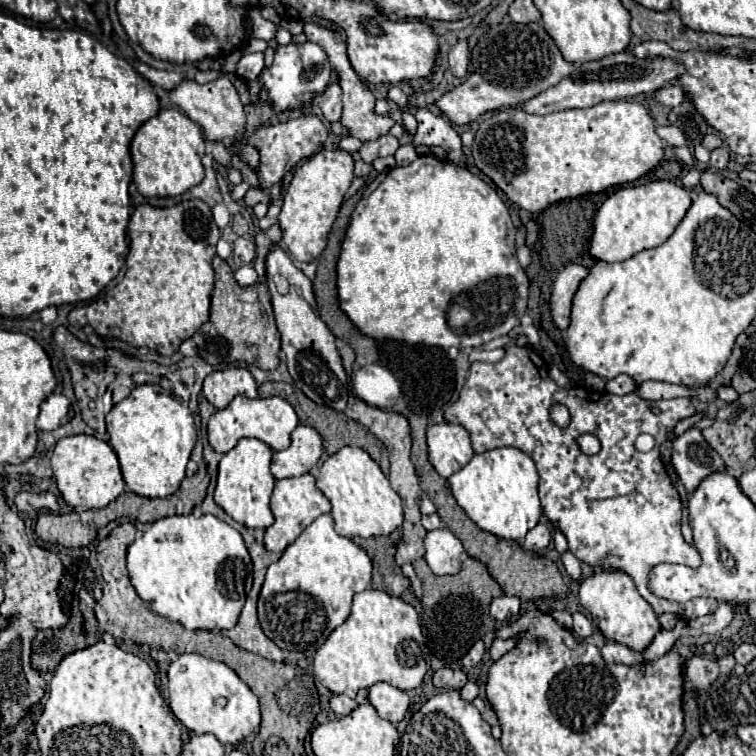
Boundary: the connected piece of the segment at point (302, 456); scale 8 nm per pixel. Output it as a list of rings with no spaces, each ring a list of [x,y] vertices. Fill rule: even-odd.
[[[297,425],[291,433],[291,445],[273,453],[271,473],[275,479],[301,477],[309,473],[321,459],[323,443],[321,435],[309,425]]]

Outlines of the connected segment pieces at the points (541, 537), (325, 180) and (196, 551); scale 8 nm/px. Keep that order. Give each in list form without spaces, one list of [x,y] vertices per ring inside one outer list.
[[[539,521],[539,523],[527,533],[523,547],[525,547],[527,551],[539,553],[539,551],[543,551],[543,549],[549,545],[549,541],[551,541],[551,529],[549,529],[549,525],[547,525],[545,521]]]
[[[323,149],[319,153],[315,153],[313,157],[309,157],[295,173],[293,173],[293,179],[287,187],[287,193],[283,197],[283,207],[281,207],[281,213],[279,213],[279,227],[283,231],[283,243],[287,245],[291,257],[295,261],[315,261],[321,251],[325,249],[327,245],[327,233],[339,213],[339,207],[341,207],[341,201],[353,181],[353,157],[347,153],[347,151],[341,151],[341,149]]]
[[[173,515],[173,517],[163,517],[155,523],[151,523],[151,527],[141,535],[141,539],[135,539],[129,549],[127,549],[127,571],[129,571],[129,579],[137,591],[137,595],[147,601],[153,611],[169,621],[177,621],[181,623],[185,629],[233,629],[233,625],[237,623],[237,617],[245,605],[245,597],[247,597],[247,581],[251,577],[251,571],[253,571],[253,563],[251,563],[251,557],[247,553],[247,547],[243,543],[243,537],[239,535],[237,529],[233,529],[231,525],[227,525],[225,521],[213,517],[213,515],[201,515],[201,517],[193,517],[193,515]]]

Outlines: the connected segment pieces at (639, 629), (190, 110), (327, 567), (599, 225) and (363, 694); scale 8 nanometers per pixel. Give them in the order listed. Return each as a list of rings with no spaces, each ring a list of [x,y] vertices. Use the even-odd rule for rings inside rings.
[[[601,571],[593,573],[591,579],[583,579],[579,589],[579,603],[591,613],[591,619],[597,623],[603,637],[613,639],[637,653],[643,653],[653,637],[661,631],[655,611],[637,593],[633,581],[621,571]]]
[[[235,51],[226,57],[226,63],[222,67],[222,74],[219,79],[215,81],[209,81],[209,83],[197,83],[193,79],[183,79],[175,89],[167,91],[169,99],[181,107],[185,111],[185,115],[195,121],[203,131],[205,131],[205,137],[209,141],[221,141],[225,143],[225,147],[231,151],[231,153],[241,153],[243,159],[255,169],[259,165],[259,151],[247,143],[243,143],[241,149],[235,149],[233,147],[233,141],[235,139],[243,139],[243,133],[245,133],[245,113],[243,113],[243,103],[233,87],[233,83],[228,78],[229,72],[236,71],[236,65],[241,58],[241,51]]]
[[[321,515],[317,517],[305,531],[295,539],[281,555],[281,559],[273,565],[269,565],[265,583],[259,593],[259,621],[263,627],[263,633],[281,649],[287,651],[301,651],[307,657],[313,657],[319,645],[329,637],[329,633],[341,625],[351,611],[351,599],[357,591],[365,591],[371,585],[371,559],[369,555],[357,547],[351,539],[341,537],[333,529],[333,517]]]
[[[651,181],[647,185],[621,187],[605,199],[593,221],[593,237],[589,253],[595,259],[613,263],[625,261],[639,251],[665,243],[691,207],[689,191],[673,181]]]
[[[361,689],[355,699],[351,699],[347,695],[333,695],[331,701],[329,701],[329,707],[335,715],[343,717],[343,715],[349,715],[355,707],[359,707],[363,703],[367,703],[367,689]]]

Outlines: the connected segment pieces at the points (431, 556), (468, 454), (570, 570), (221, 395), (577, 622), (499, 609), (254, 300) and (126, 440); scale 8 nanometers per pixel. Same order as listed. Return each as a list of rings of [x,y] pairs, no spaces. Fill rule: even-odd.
[[[447,527],[425,535],[425,561],[435,575],[457,575],[461,571],[461,553],[461,541]]]
[[[439,423],[427,429],[429,461],[441,477],[451,477],[473,457],[471,437],[461,425]]]
[[[570,551],[563,553],[561,560],[567,574],[575,581],[580,581],[582,579],[581,562]]]
[[[229,367],[207,375],[203,381],[203,393],[213,407],[225,409],[237,395],[257,397],[257,383],[247,369]]]
[[[573,613],[573,631],[579,637],[589,637],[593,633],[593,625],[591,625],[591,621],[587,621],[587,617],[583,613]]]
[[[509,595],[495,597],[495,599],[491,601],[489,613],[491,613],[491,617],[497,619],[499,623],[511,621],[511,619],[519,617],[519,599],[517,599],[517,597],[509,597]]]
[[[213,259],[215,287],[211,293],[211,319],[191,337],[197,345],[199,357],[213,367],[227,365],[233,361],[245,361],[259,369],[273,371],[279,365],[279,331],[271,309],[271,297],[263,283],[251,287],[239,287],[233,279],[231,267],[221,259]]]
[[[153,385],[135,387],[129,397],[115,403],[107,413],[107,433],[121,463],[123,479],[133,493],[155,499],[173,495],[179,489],[197,441],[195,419],[187,405],[173,395],[157,391]]]

